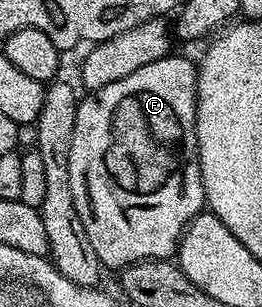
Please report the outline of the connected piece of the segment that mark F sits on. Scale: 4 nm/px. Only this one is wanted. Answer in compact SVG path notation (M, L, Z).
M170 55L163 59L155 59L155 63L147 63L147 67L139 67L139 71L131 71L131 75L123 75L123 79L115 79L115 83L107 83L107 87L90 92L77 102L75 115L75 135L71 135L71 199L75 199L75 211L79 211L79 219L83 219L83 231L95 247L95 255L102 266L109 265L114 271L120 271L136 261L163 261L176 254L181 235L189 222L206 208L205 188L201 178L201 168L197 158L197 65L185 57Z

